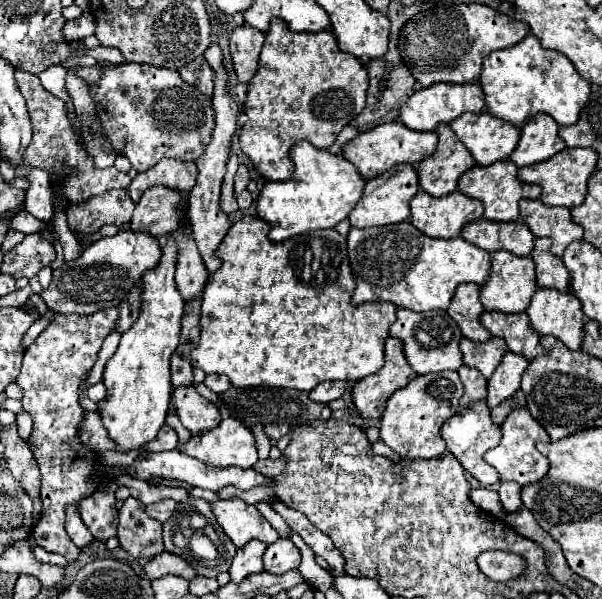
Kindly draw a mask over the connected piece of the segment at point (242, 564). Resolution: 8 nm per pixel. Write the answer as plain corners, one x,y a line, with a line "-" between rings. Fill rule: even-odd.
250,540
244,548
240,548
230,566
232,580
240,582
250,574
264,572
264,562
262,562
264,552
266,552
266,544
258,540

